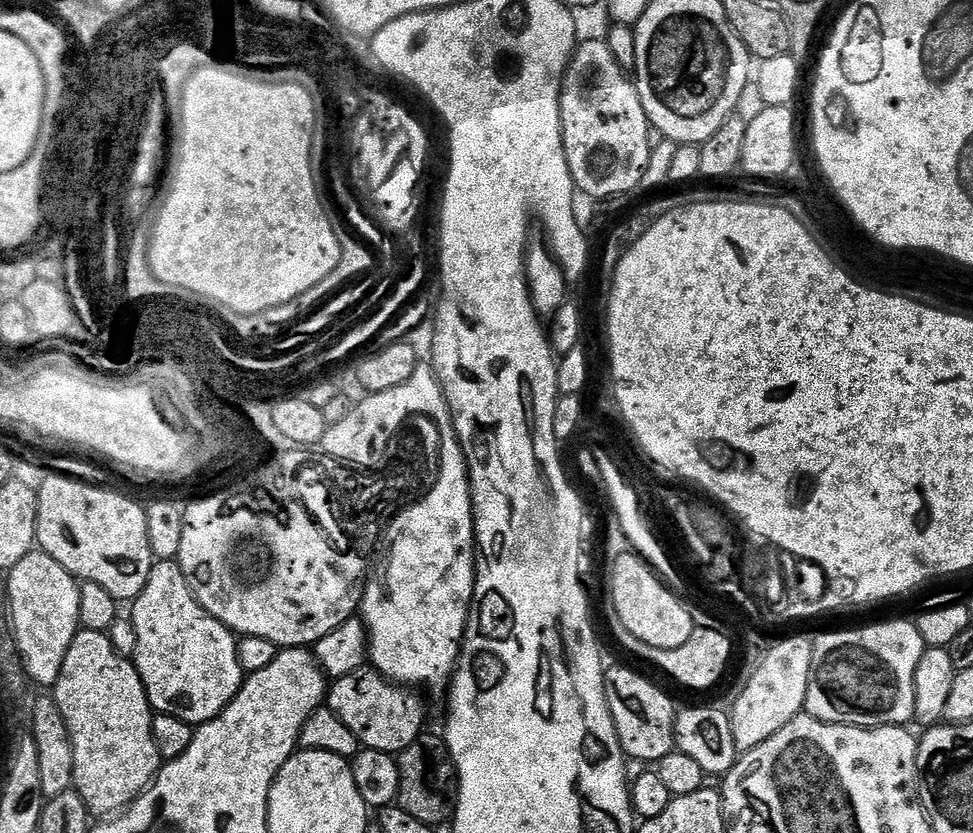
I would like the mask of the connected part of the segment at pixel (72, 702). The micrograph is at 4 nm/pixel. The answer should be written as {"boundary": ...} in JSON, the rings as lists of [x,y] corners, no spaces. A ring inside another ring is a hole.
{"boundary":[[[81,630],[62,662],[60,676],[54,685],[54,699],[72,739],[74,790],[86,802],[89,813],[119,813],[155,780],[162,767],[160,751],[152,733],[154,709],[148,703],[148,695],[142,678],[136,672],[135,663],[121,656],[105,633]]]}

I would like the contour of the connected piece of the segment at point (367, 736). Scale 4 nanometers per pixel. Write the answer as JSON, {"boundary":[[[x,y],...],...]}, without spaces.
{"boundary":[[[362,667],[356,672],[351,672],[349,676],[339,677],[333,684],[336,685],[333,688],[331,685],[326,692],[327,707],[358,737],[364,748],[399,754],[416,743],[425,731],[424,708],[420,705],[419,698],[412,693],[415,691],[381,676],[379,672]]]}

